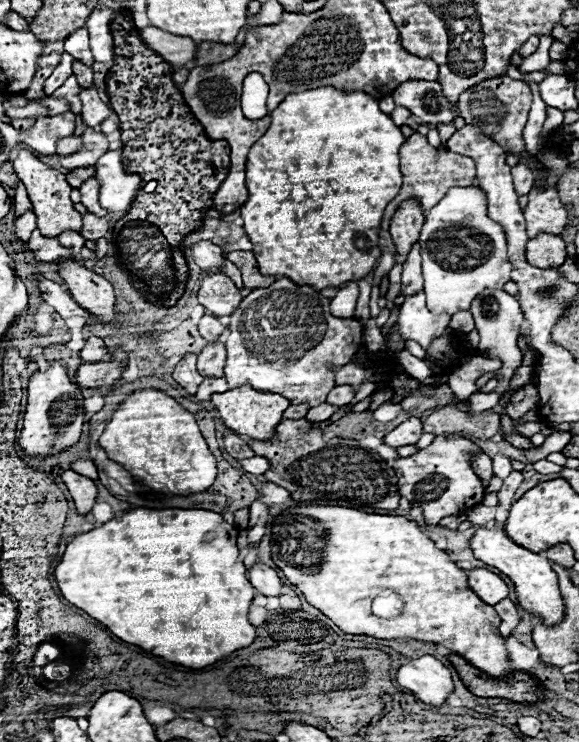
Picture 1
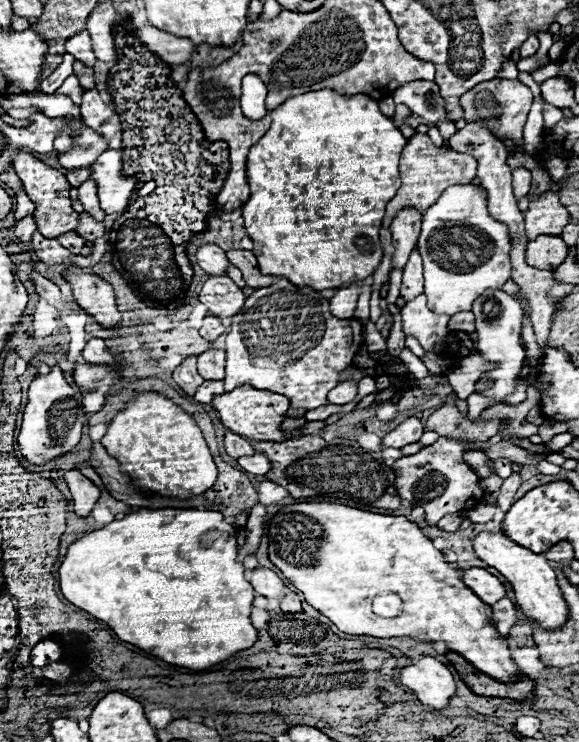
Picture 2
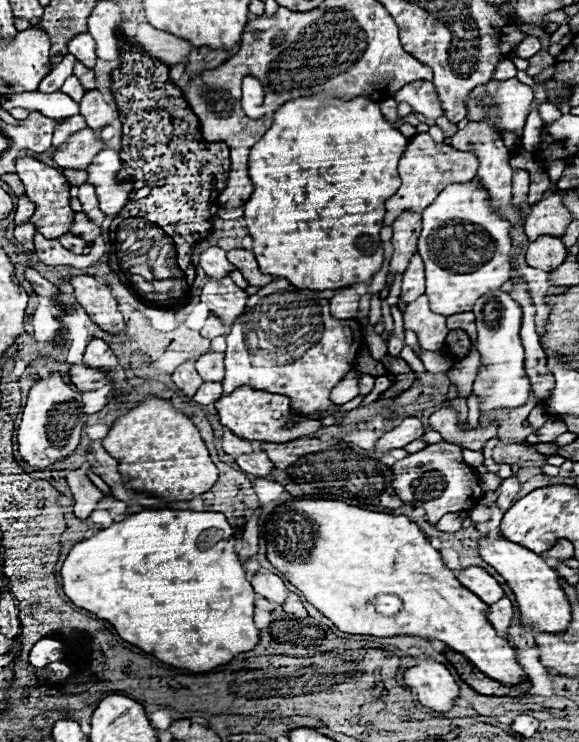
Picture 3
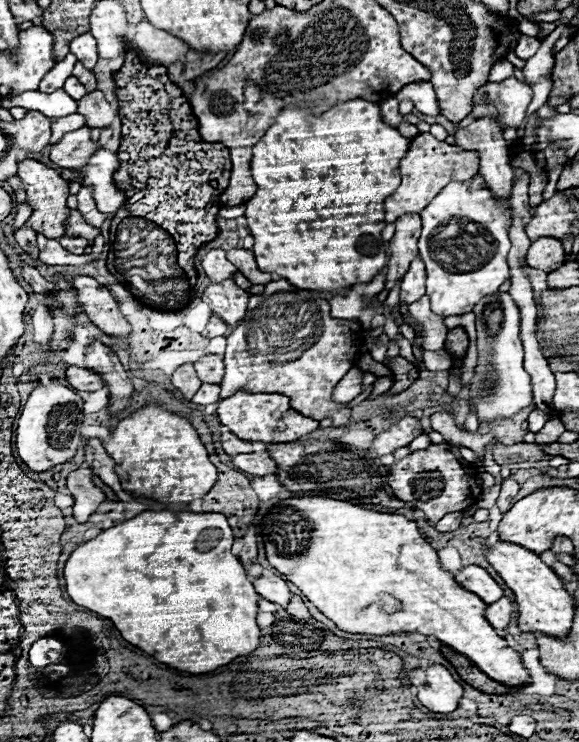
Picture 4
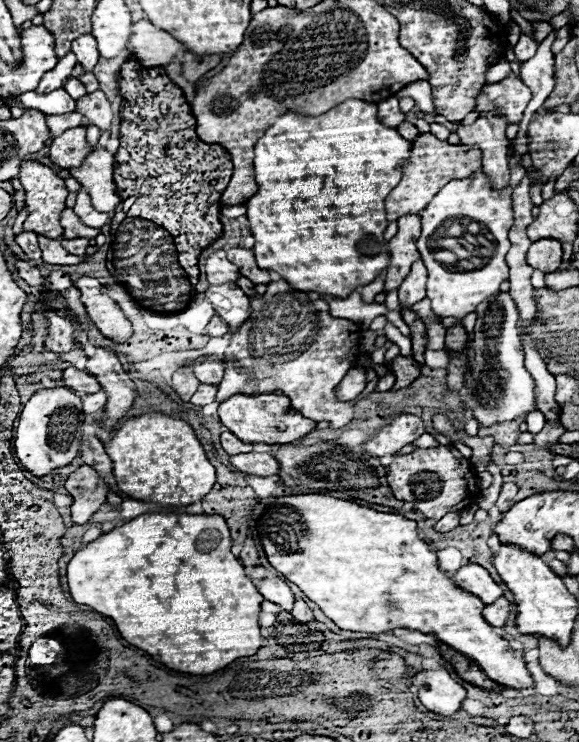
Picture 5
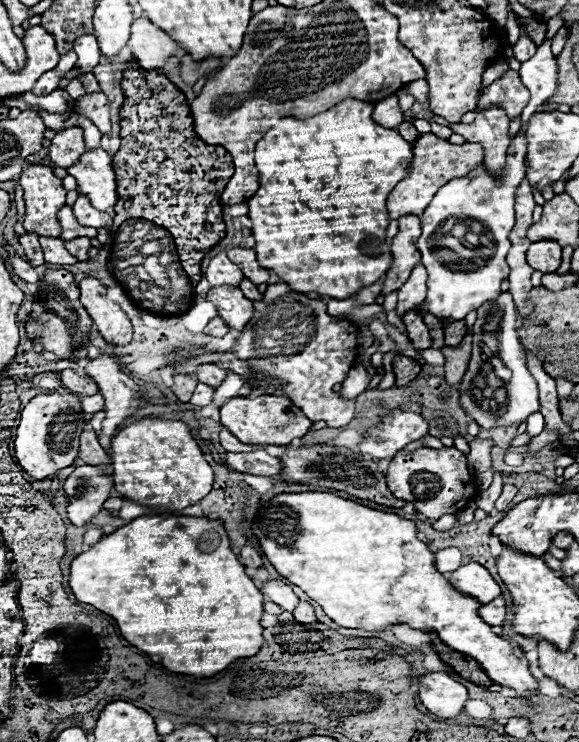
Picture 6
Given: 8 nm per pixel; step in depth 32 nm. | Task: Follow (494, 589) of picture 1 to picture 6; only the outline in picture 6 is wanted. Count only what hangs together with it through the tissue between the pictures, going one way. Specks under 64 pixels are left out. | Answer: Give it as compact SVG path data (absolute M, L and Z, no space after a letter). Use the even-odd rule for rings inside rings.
M462 564L458 570L448 574L448 582L462 594L468 594L470 598L476 598L480 604L492 602L496 596L502 594L500 586L494 582L490 572L478 564Z

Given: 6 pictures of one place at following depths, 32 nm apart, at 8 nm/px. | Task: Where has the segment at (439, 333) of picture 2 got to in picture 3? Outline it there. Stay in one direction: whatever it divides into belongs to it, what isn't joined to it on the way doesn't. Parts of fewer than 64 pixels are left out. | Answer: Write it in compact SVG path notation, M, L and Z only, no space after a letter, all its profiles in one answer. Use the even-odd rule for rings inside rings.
M420 296L410 302L404 310L404 326L416 332L422 350L440 350L444 346L444 338L448 334L446 316L434 314L428 308L428 298Z

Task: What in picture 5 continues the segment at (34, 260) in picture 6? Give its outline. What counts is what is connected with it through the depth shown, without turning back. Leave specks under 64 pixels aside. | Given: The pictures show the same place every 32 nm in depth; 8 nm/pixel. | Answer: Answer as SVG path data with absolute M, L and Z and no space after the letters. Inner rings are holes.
M26 230L26 232L22 232L22 234L16 236L16 242L24 250L24 254L28 256L30 264L34 264L34 266L40 266L42 264L42 252L38 248L38 234Z

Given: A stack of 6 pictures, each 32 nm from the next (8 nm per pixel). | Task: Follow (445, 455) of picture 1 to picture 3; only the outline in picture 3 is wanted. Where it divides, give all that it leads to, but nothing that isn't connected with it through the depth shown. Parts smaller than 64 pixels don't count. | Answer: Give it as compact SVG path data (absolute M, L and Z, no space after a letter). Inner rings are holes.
M452 442L430 444L420 452L408 454L402 460L396 460L392 466L392 488L400 500L410 502L416 508L426 510L426 520L434 526L444 514L470 510L478 504L482 488L472 466L462 460L462 446Z

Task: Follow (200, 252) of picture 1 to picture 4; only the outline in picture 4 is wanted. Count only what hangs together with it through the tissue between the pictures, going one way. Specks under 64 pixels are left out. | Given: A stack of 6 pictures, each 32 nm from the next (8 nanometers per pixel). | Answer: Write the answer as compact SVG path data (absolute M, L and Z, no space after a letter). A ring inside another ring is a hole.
M222 248L210 250L210 252L202 258L202 266L204 266L210 282L230 280L230 278L234 278L234 274L238 272L236 266L226 260L226 252L224 252Z

